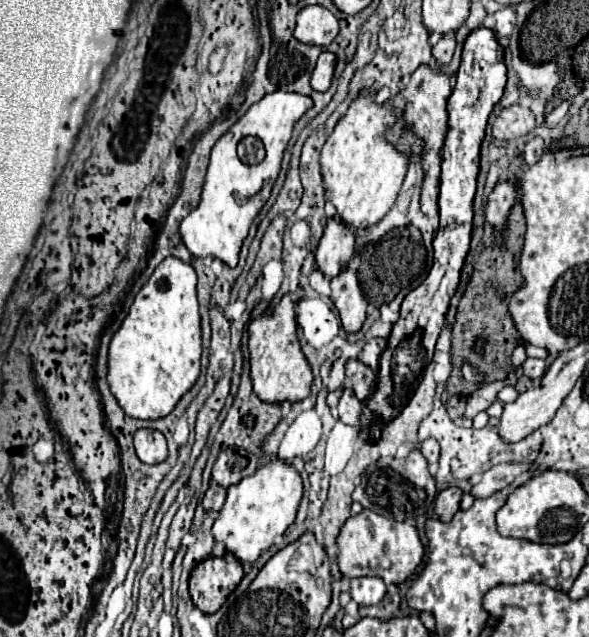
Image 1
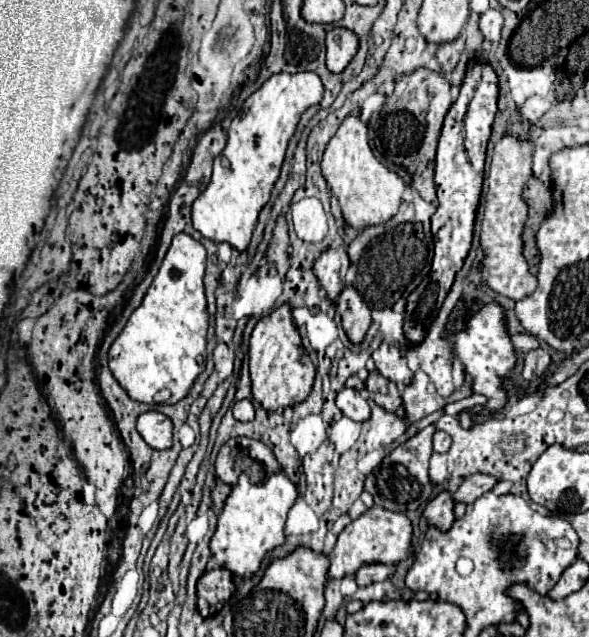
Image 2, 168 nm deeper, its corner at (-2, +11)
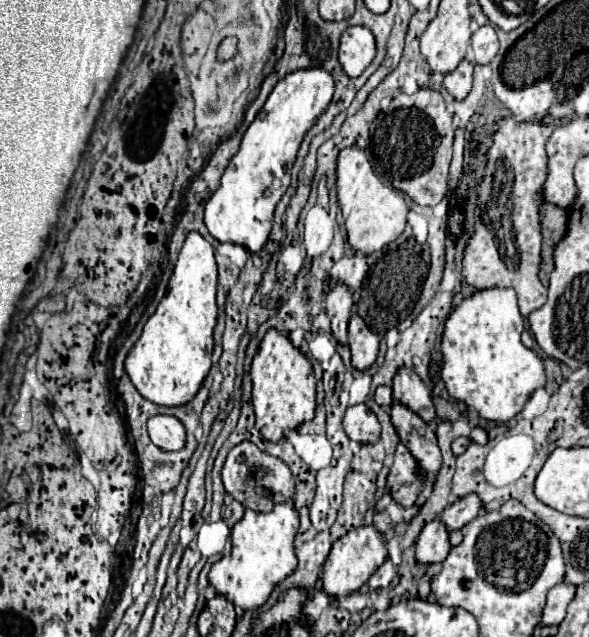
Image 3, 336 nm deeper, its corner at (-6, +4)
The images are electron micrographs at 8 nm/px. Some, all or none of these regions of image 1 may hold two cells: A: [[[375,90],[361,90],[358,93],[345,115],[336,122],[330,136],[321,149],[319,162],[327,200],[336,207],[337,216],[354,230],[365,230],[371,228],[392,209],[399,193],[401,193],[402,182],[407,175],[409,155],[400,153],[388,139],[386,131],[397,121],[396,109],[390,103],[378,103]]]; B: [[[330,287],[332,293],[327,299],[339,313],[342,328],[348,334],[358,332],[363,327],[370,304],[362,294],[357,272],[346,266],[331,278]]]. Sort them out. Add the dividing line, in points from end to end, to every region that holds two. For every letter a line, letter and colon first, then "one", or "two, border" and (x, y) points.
A: one
B: one

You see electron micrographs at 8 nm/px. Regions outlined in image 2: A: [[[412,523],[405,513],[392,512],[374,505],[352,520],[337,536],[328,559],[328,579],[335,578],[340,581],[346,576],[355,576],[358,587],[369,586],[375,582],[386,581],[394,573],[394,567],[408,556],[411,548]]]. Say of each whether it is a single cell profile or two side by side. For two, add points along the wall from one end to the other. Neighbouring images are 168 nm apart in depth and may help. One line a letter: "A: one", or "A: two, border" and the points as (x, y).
A: two, border (394, 566), (385, 563), (367, 563), (362, 565), (355, 572), (355, 575)

